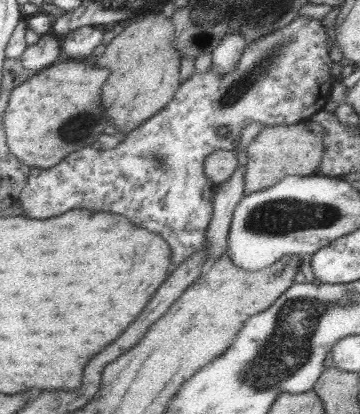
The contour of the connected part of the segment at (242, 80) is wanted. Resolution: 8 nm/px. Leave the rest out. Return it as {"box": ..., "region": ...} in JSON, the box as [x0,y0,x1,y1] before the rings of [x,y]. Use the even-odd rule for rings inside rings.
{"box":[17,16,334,267],"region":[[[297,16],[292,19],[289,24],[284,27],[275,29],[269,34],[263,35],[261,38],[255,39],[253,42],[246,44],[244,46],[242,55],[236,61],[234,69],[226,73],[226,75],[216,75],[216,72],[204,71],[202,73],[193,72],[186,81],[183,81],[178,90],[175,91],[173,99],[166,107],[162,107],[161,111],[154,113],[152,119],[146,119],[146,123],[142,123],[138,129],[130,131],[124,141],[120,141],[116,147],[112,149],[92,149],[92,147],[82,147],[80,151],[74,151],[74,153],[69,153],[65,158],[62,158],[57,164],[54,164],[49,168],[30,168],[30,173],[28,173],[26,178],[26,185],[20,190],[17,195],[18,202],[20,202],[20,207],[22,208],[22,215],[26,217],[32,217],[32,219],[46,219],[46,217],[54,217],[54,215],[60,215],[60,213],[65,213],[66,211],[75,210],[86,210],[90,211],[110,211],[110,213],[116,213],[116,215],[124,215],[130,219],[130,223],[142,227],[142,229],[148,229],[148,231],[156,231],[156,235],[160,235],[168,245],[170,245],[170,263],[172,267],[176,267],[179,263],[182,263],[189,255],[192,255],[197,249],[203,245],[205,240],[205,231],[209,222],[210,217],[212,217],[212,205],[214,205],[213,197],[216,190],[216,185],[212,183],[204,173],[203,165],[206,156],[213,150],[226,150],[228,148],[234,149],[234,147],[239,143],[241,137],[241,131],[250,125],[250,123],[262,123],[264,126],[285,126],[290,124],[295,124],[300,121],[308,120],[314,113],[323,110],[325,104],[329,101],[329,91],[334,83],[334,79],[330,73],[330,67],[333,62],[328,58],[328,44],[329,38],[325,35],[320,35],[320,23],[312,21],[312,18],[306,19],[304,23],[304,16]],[[224,126],[228,127],[228,136],[218,136],[218,127]]]}

